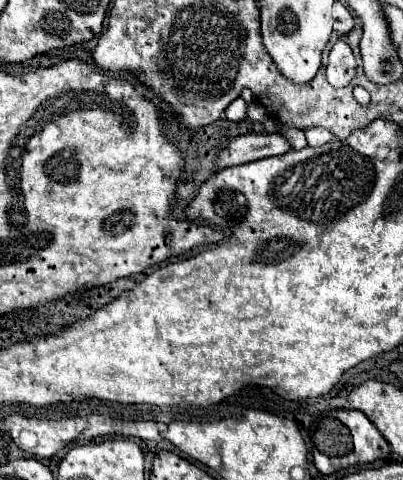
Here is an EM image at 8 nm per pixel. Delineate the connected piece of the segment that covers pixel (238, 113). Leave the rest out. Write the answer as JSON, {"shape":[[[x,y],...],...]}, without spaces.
{"shape":[[[235,98],[225,110],[225,118],[231,122],[239,122],[245,120],[245,112],[247,112],[247,102],[243,98]]]}

